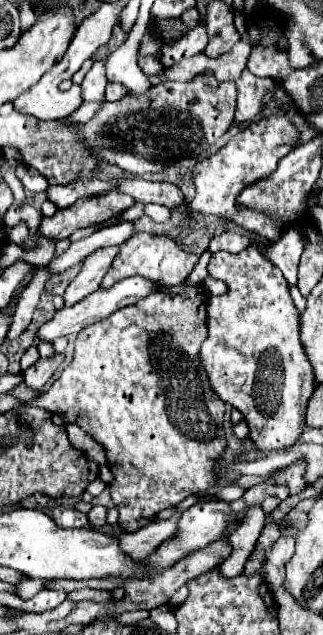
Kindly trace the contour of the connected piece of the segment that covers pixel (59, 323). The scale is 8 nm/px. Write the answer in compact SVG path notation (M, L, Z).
M205 252L205 254L199 258L199 262L197 262L197 266L193 268L193 272L189 274L189 280L185 280L185 284L177 284L177 288L167 288L167 286L161 286L161 284L151 284L151 280L145 280L145 278L141 278L141 276L125 278L125 280L121 280L121 282L113 284L111 288L103 288L103 286L99 286L93 294L85 296L85 298L83 298L81 302L77 302L75 306L57 310L57 314L55 314L49 322L45 322L45 324L39 328L37 336L39 336L41 340L49 340L49 342L53 342L53 340L55 340L55 338L59 338L59 336L79 334L85 326L89 326L89 324L93 324L93 322L99 322L99 320L107 318L109 314L113 314L113 312L115 312L115 310L119 310L119 308L133 306L135 302L143 300L143 296L149 296L149 294L153 294L153 292L163 292L163 294L169 294L169 296L183 294L183 292L187 292L187 288L189 288L189 286L197 286L197 284L201 284L201 282L205 280L205 276L209 274L209 272L207 272L209 258L211 258L211 252Z

